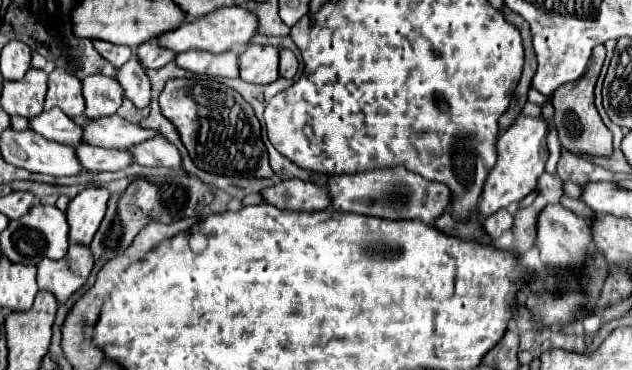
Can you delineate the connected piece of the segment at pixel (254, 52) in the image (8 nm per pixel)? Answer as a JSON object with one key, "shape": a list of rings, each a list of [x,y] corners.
{"shape":[[[248,45],[238,57],[240,77],[246,83],[266,85],[278,79],[278,49],[272,45]]]}

